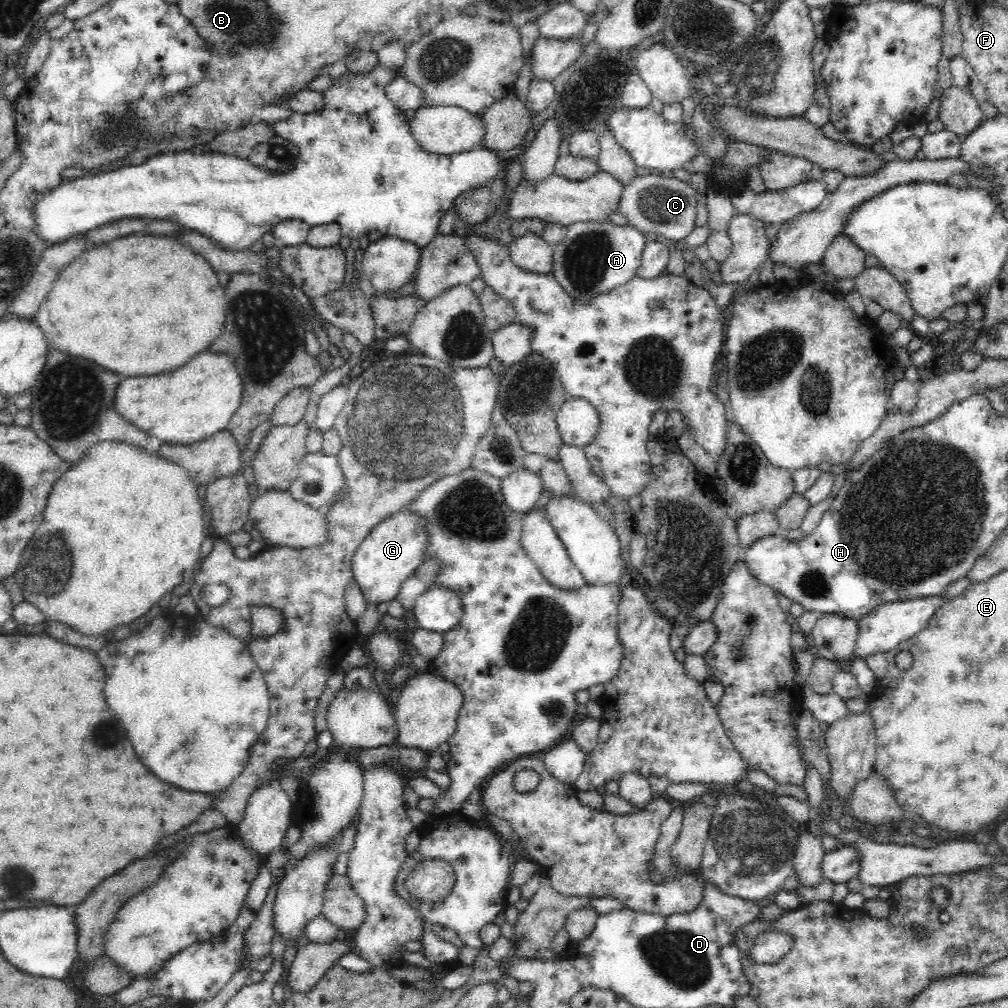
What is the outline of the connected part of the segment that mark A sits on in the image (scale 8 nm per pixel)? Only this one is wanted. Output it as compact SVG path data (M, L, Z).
M580 222L567 227L565 238L553 248L550 273L574 302L590 302L592 298L608 294L636 276L647 240L634 226Z

